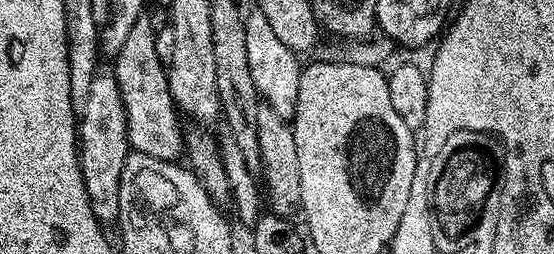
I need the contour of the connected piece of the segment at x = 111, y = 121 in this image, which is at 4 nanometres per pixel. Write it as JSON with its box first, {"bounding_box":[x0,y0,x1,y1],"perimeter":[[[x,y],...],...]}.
{"bounding_box":[78,73,130,224],"perimeter":[[[97,73],[90,84],[90,96],[86,108],[78,118],[78,149],[80,171],[86,184],[86,196],[90,200],[90,212],[102,224],[119,223],[118,188],[122,184],[122,168],[130,153],[126,108],[122,104],[115,73]]]}

